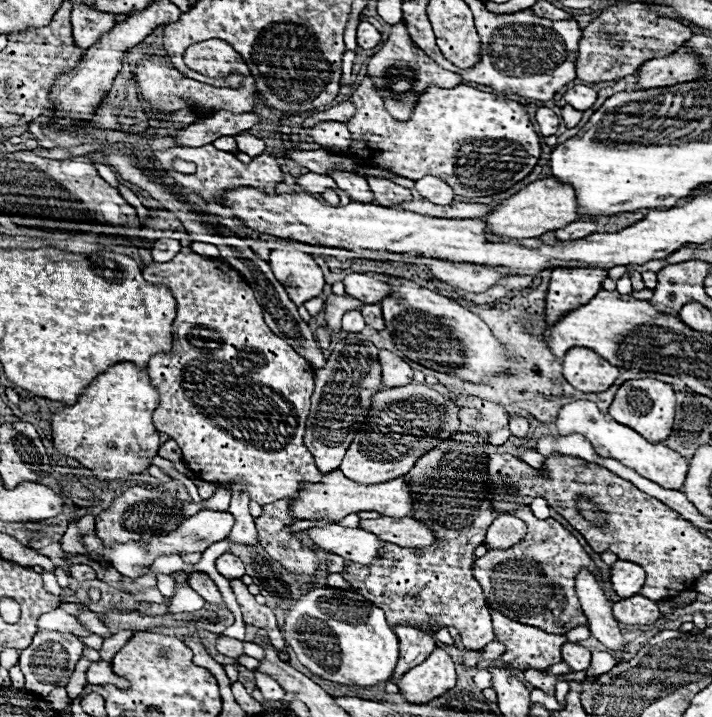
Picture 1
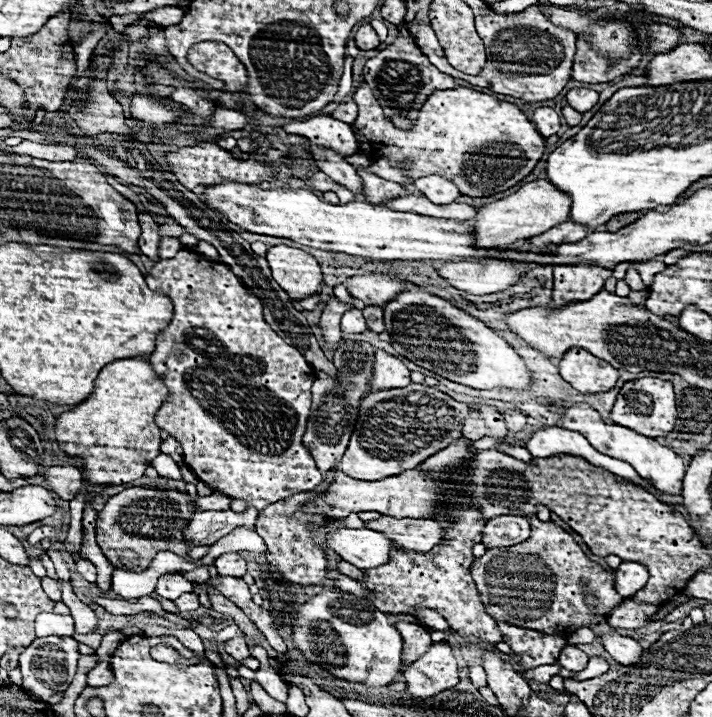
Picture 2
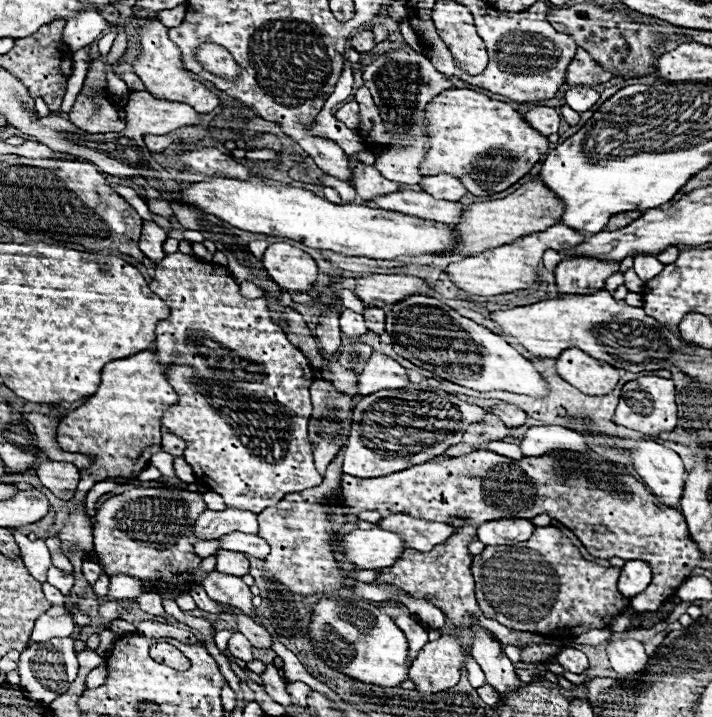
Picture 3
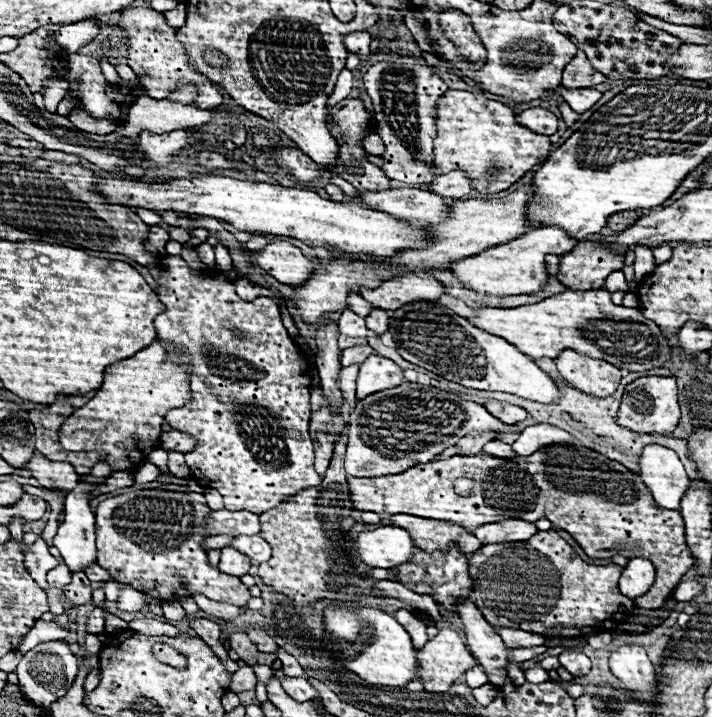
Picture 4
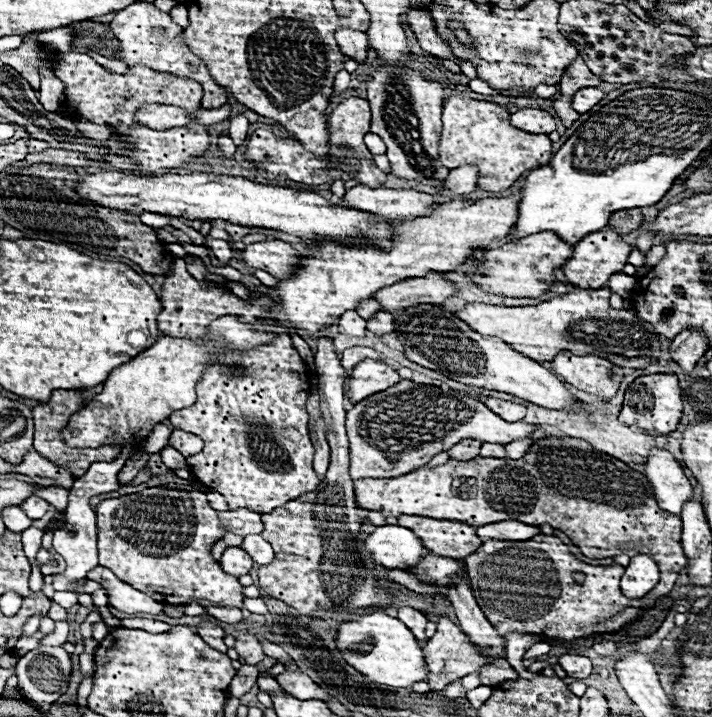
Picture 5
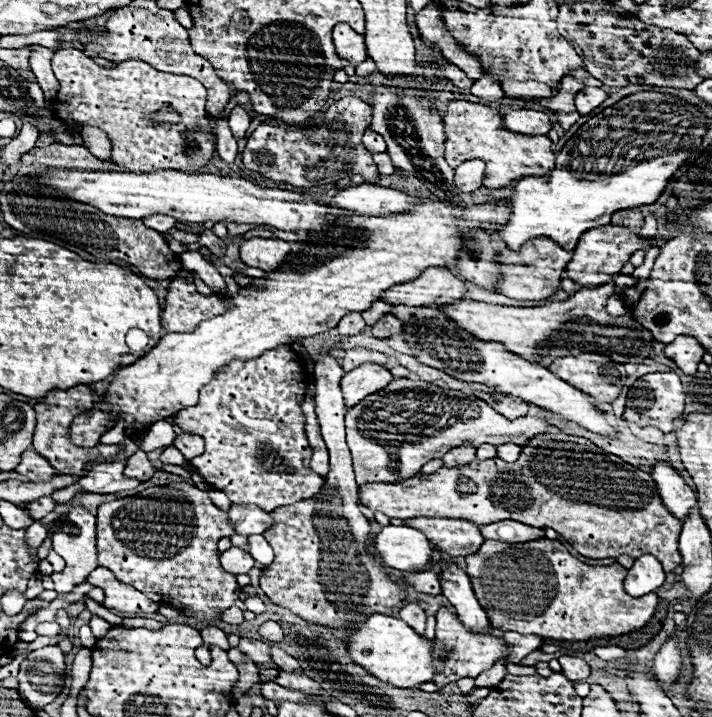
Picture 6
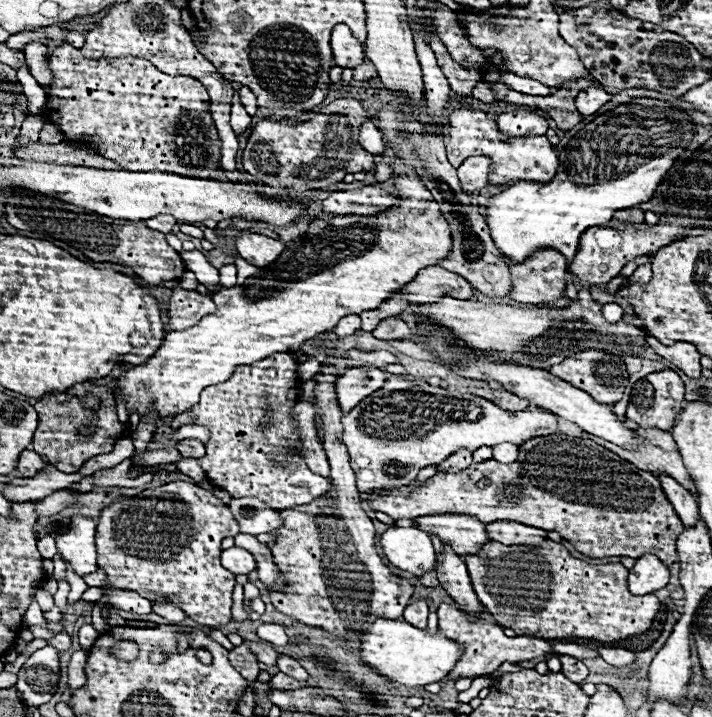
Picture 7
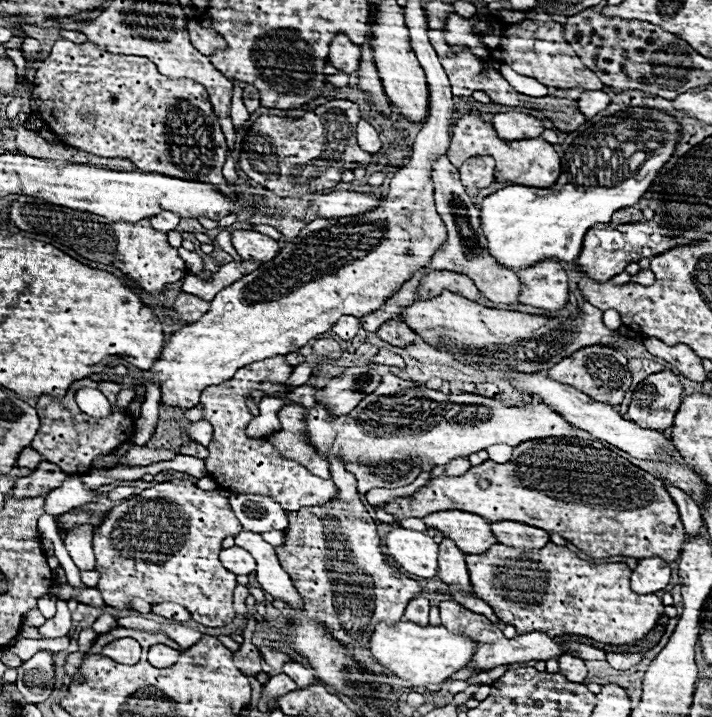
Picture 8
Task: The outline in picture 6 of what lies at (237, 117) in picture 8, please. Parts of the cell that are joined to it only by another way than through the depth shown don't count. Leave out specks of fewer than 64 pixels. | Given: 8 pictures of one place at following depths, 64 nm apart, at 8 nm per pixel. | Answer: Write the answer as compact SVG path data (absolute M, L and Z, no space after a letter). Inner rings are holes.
M236 106L236 108L232 110L230 118L228 118L228 124L230 124L230 130L232 130L234 138L240 140L240 138L246 136L246 130L248 130L248 126L250 126L250 116L248 116L240 106Z

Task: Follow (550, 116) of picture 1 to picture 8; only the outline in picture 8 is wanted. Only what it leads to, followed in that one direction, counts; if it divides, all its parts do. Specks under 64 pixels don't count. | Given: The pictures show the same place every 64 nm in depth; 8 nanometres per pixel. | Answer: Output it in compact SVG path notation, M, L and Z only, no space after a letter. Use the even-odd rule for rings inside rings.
M504 112L504 114L496 114L492 120L498 136L506 142L512 140L526 140L526 138L538 138L546 128L542 124L542 120L530 116L530 114L522 114L522 112Z

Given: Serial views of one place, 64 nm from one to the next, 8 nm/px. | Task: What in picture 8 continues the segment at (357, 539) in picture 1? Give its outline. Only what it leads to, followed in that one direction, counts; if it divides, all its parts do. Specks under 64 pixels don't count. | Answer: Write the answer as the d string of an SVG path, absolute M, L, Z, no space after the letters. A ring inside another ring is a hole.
M396 528L386 536L386 550L404 570L420 578L436 576L438 544L426 532Z

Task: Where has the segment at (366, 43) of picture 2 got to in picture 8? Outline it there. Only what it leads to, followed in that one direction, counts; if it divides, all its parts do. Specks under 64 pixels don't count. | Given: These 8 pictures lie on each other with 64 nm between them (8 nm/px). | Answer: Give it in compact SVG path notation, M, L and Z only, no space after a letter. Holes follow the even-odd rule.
M334 36L330 44L330 64L342 72L354 72L358 70L360 60L360 46L356 46L348 36Z

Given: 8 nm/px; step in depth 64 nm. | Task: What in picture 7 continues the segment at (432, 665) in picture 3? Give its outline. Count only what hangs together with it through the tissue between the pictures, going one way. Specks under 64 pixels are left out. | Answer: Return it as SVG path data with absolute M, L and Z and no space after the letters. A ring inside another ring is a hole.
M440 604L436 614L438 614L438 632L442 632L442 636L450 636L450 640L458 640L458 644L462 644L464 648L462 660L458 660L458 664L454 666L454 672L450 672L450 676L446 676L446 680L442 680L440 684L456 678L478 678L484 674L492 674L504 662L532 660L536 656L544 656L552 652L550 642L544 638L534 638L534 636L508 638L504 636L500 626L490 624L486 620L468 620L464 612L448 604Z

